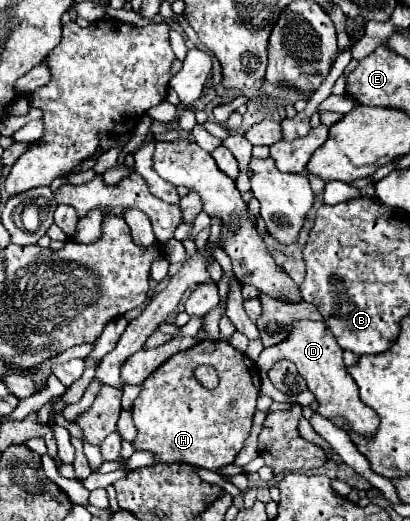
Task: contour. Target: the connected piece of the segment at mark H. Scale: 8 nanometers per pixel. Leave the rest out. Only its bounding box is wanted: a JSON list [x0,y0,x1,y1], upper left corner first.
[131,341,261,471]

